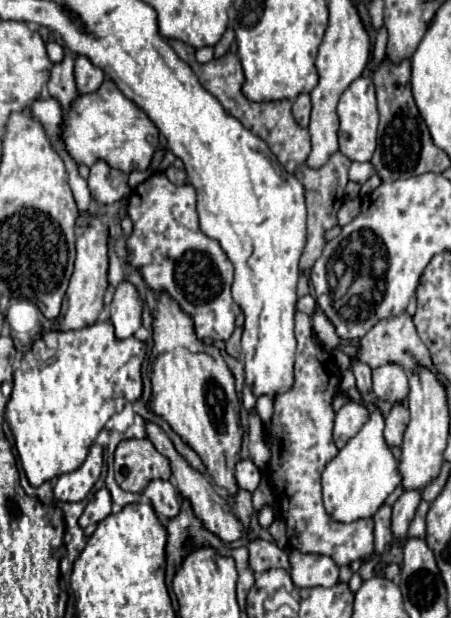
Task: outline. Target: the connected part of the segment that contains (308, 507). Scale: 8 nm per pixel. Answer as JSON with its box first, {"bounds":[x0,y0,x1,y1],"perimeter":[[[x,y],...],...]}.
{"bounds":[264,312,374,566],"perimeter":[[[296,312],[296,364],[294,384],[274,398],[274,416],[264,432],[271,456],[269,475],[275,497],[280,502],[282,518],[286,520],[286,534],[290,546],[304,554],[330,556],[338,566],[348,566],[352,560],[370,560],[374,556],[374,522],[362,518],[350,524],[330,518],[322,504],[320,474],[324,466],[338,454],[332,440],[334,410],[332,400],[338,394],[338,366],[334,358],[320,348],[312,332],[312,320],[304,312]]]}

